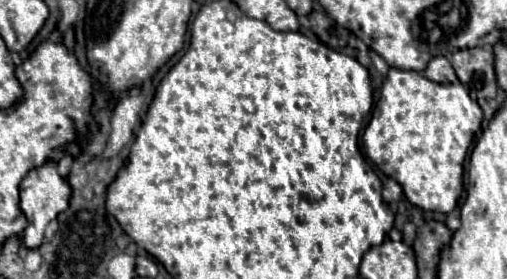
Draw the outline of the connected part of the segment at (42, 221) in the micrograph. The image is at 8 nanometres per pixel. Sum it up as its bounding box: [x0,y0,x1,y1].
[21,163,71,249]

